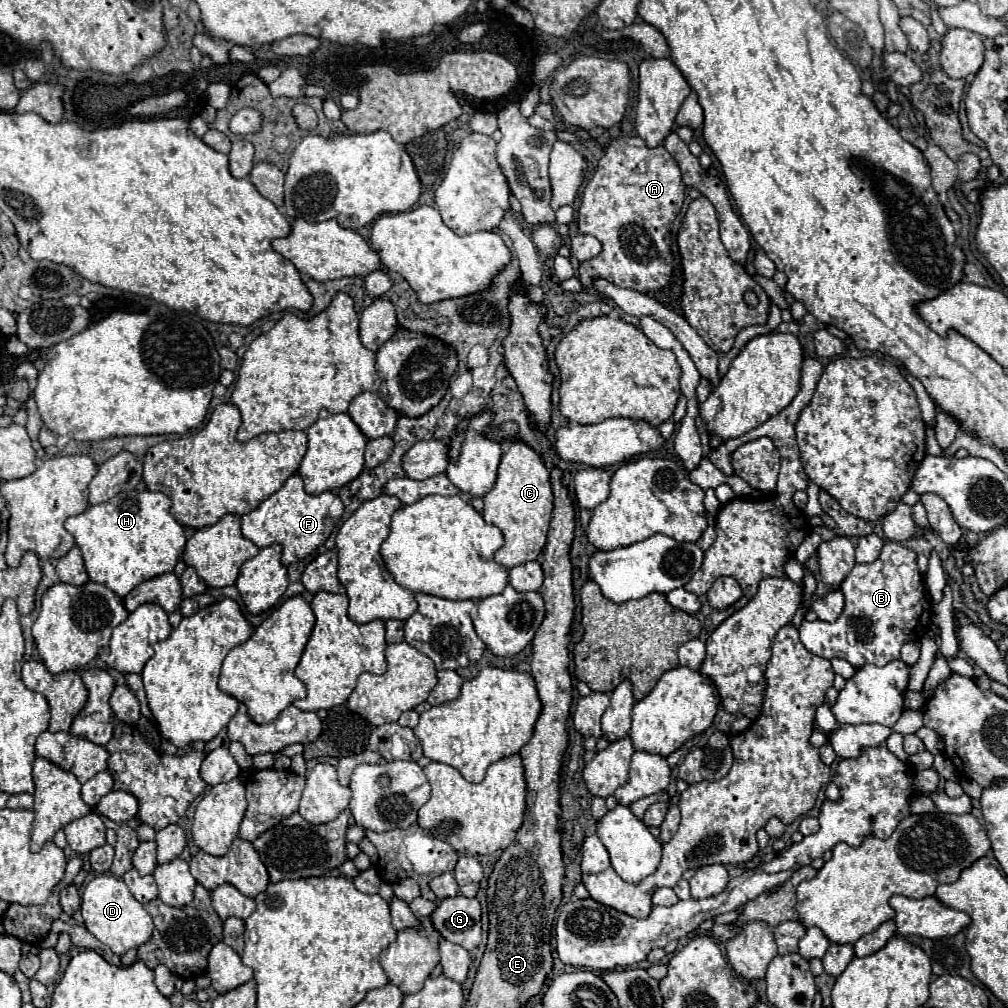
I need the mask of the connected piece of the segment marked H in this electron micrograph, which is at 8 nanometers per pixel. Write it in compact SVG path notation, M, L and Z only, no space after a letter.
M154 491L118 493L106 503L90 505L84 513L66 519L66 531L70 531L74 535L76 545L82 551L88 577L94 583L106 585L120 597L126 597L136 585L140 585L146 579L174 571L176 561L182 555L184 545L186 545L184 527L178 525L178 521L170 515L170 499L164 493L154 493Z

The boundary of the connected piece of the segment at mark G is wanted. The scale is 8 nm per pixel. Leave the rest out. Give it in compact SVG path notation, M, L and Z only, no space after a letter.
M456 895L442 899L432 913L432 923L446 941L458 943L468 951L480 945L480 901L476 897Z

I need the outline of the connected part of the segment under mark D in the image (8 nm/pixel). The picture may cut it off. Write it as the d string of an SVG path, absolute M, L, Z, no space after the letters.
M110 873L96 875L84 887L84 891L82 891L82 917L84 917L86 929L90 933L94 933L116 955L124 955L128 949L144 945L154 931L152 917L146 913L146 909L130 895L124 881L120 877L110 875Z

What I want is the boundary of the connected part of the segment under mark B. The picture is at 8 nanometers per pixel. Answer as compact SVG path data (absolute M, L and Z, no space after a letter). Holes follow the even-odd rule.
M886 541L880 557L868 565L854 565L840 585L846 605L834 623L802 621L800 641L824 659L846 659L860 669L866 663L884 667L900 659L900 649L908 641L918 641L932 627L930 603L924 595L924 579L916 567L916 553L900 543ZM910 577L910 583L906 583Z

